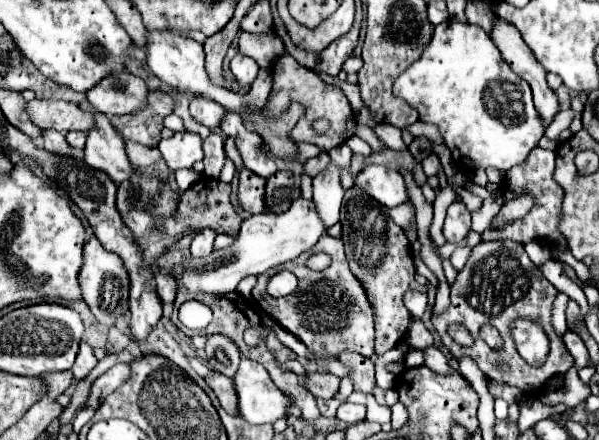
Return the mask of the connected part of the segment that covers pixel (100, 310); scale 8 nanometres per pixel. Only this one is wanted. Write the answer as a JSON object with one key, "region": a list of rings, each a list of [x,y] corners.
{"region":[[[91,236],[83,248],[83,266],[79,270],[79,286],[85,304],[97,318],[101,326],[113,326],[115,320],[129,310],[129,274],[121,258],[113,252],[107,252],[101,242]]]}

